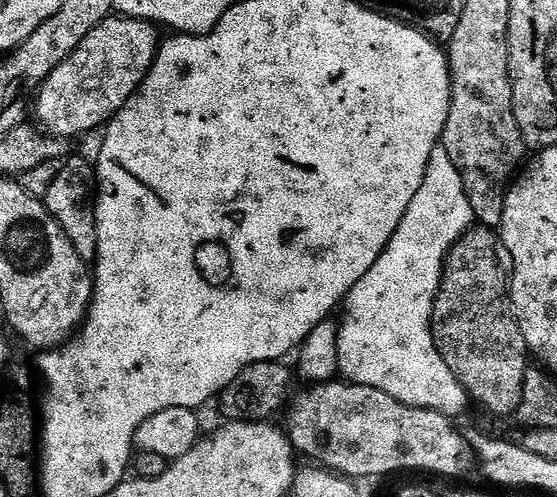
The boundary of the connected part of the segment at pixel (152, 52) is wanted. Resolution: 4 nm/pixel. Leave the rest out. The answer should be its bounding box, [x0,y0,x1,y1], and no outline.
[32,17,158,141]

